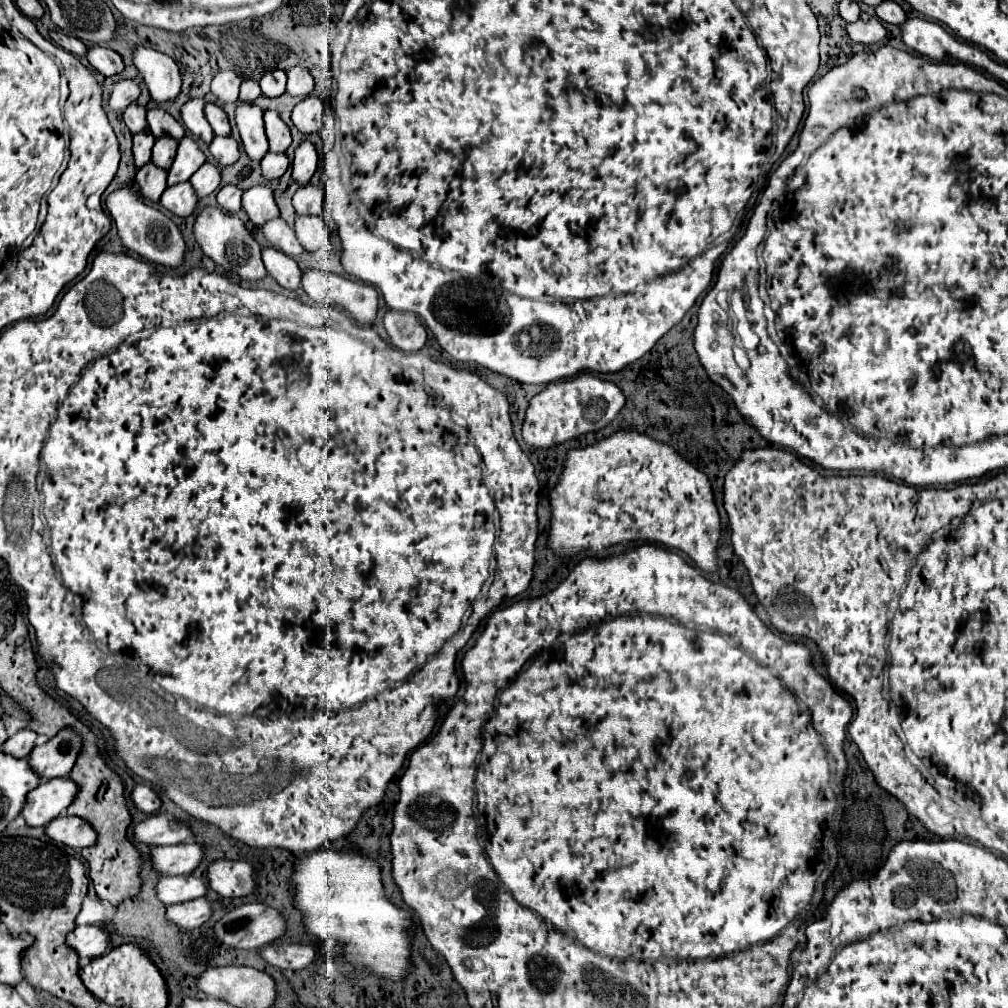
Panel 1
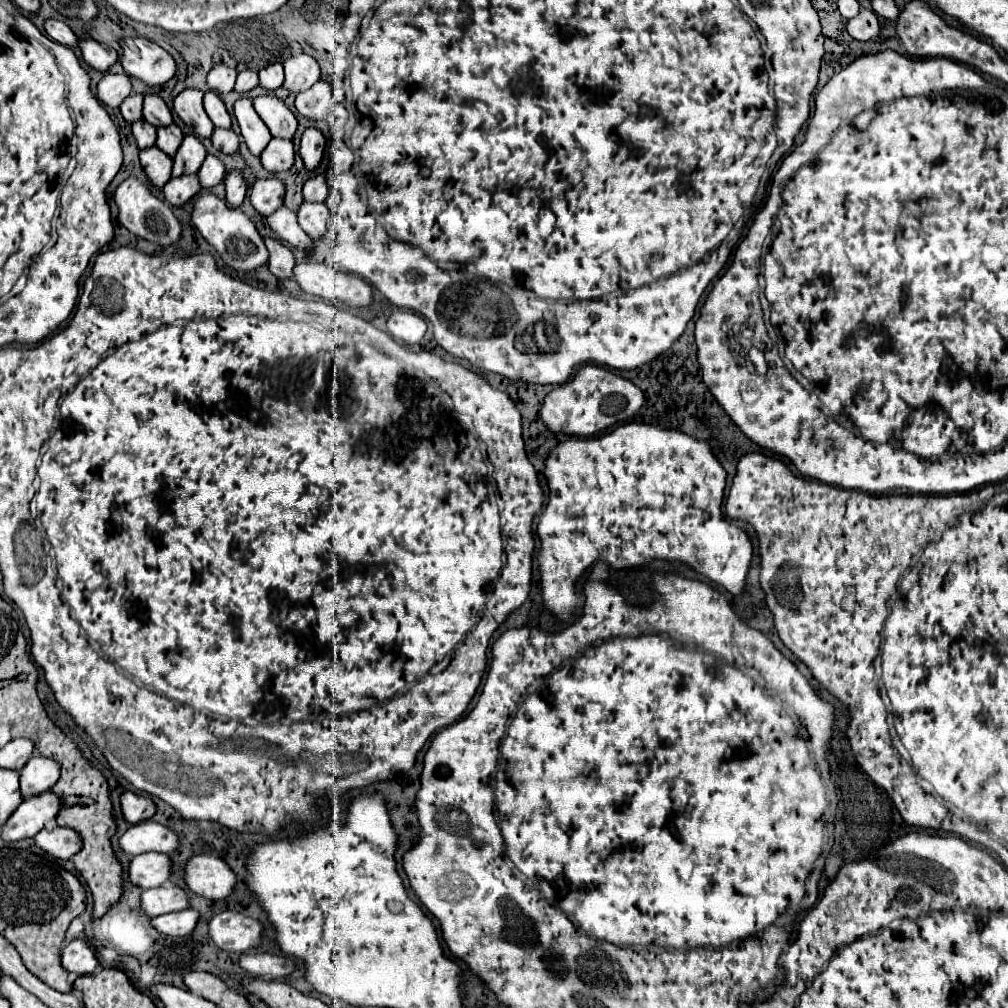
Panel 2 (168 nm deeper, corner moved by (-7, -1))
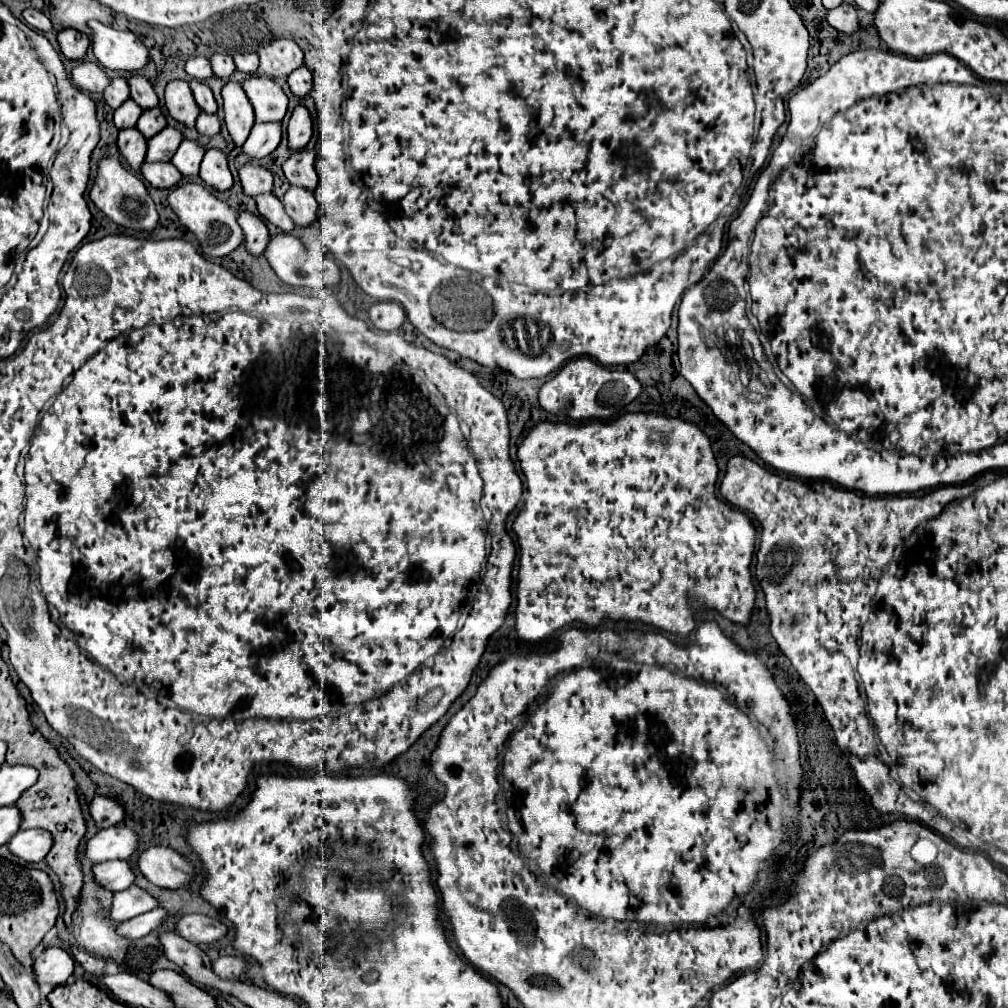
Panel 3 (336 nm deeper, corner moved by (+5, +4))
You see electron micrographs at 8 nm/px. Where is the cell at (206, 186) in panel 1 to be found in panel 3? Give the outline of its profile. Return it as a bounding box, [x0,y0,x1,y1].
[171,139,205,177]

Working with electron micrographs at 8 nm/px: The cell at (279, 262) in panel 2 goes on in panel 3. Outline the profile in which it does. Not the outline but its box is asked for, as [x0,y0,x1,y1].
[237,211,269,255]

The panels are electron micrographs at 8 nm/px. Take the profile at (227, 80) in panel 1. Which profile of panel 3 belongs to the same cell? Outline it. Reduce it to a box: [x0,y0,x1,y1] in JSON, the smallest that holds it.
[185,57,213,81]

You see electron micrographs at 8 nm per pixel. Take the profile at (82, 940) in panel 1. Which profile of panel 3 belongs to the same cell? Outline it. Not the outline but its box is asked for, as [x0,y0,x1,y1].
[33,947,73,987]

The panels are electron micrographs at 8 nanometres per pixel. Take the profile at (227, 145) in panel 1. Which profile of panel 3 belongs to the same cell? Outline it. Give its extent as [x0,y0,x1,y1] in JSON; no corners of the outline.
[195,113,219,137]

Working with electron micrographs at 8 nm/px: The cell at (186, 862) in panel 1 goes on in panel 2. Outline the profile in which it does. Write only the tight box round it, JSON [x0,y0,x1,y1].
[129,852,171,888]

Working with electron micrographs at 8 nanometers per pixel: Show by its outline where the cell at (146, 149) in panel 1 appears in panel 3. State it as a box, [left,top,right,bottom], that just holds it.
[113,99,141,129]

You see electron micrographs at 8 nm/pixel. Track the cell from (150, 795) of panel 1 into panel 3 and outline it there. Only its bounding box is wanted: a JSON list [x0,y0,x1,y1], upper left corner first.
[89,795,123,829]

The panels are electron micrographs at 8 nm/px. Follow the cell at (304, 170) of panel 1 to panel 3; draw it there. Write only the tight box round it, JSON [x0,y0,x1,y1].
[287,105,313,151]

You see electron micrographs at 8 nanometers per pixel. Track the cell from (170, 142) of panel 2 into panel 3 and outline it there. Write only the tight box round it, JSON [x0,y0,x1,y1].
[135,107,167,137]

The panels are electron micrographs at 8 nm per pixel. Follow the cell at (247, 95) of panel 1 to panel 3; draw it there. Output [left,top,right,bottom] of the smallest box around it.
[209,53,235,79]

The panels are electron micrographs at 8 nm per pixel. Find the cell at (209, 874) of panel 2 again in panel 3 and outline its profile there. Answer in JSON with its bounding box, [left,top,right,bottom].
[137,847,195,889]

